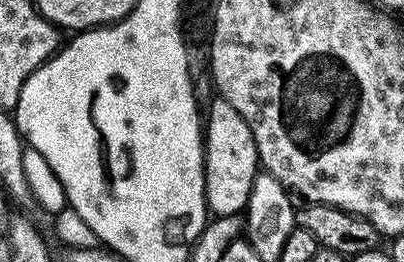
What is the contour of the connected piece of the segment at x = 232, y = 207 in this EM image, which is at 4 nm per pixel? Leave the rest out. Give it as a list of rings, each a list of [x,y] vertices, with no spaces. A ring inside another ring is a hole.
[[[216,98],[211,101],[212,114],[206,118],[206,151],[204,173],[206,174],[206,202],[213,217],[238,216],[248,211],[254,182],[262,175],[260,151],[246,126],[246,118],[230,106],[230,102]]]

